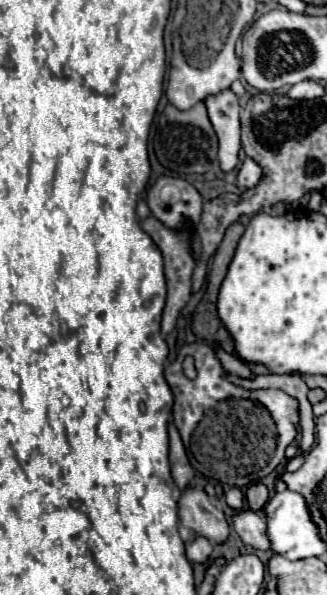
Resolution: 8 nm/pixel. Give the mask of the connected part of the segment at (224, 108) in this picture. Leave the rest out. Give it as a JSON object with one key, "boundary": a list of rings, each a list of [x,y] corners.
{"boundary":[[[226,89],[224,93],[206,97],[206,107],[214,131],[218,135],[218,161],[224,173],[230,173],[238,165],[240,151],[240,105],[238,97]]]}

